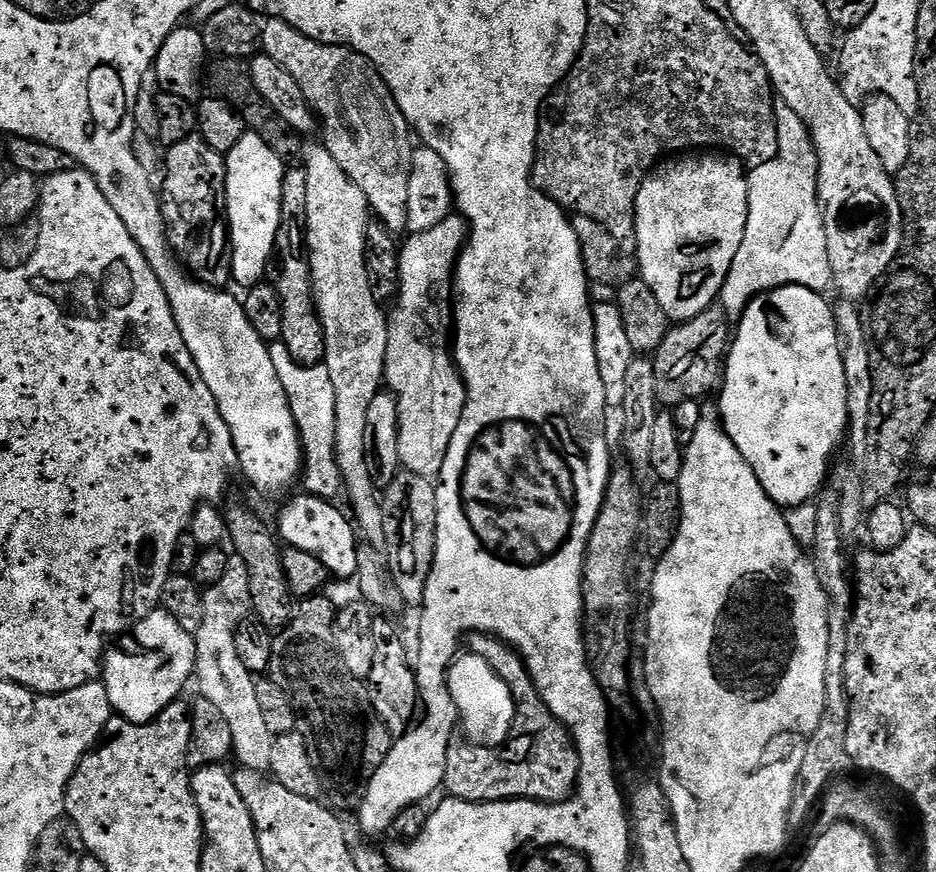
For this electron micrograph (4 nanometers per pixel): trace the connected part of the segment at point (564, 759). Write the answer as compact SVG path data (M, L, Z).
M535 686L519 693L512 733L499 748L459 744L448 750L444 775L446 788L459 801L489 804L499 800L538 800L541 804L563 804L578 791L579 747L571 731L548 709Z

